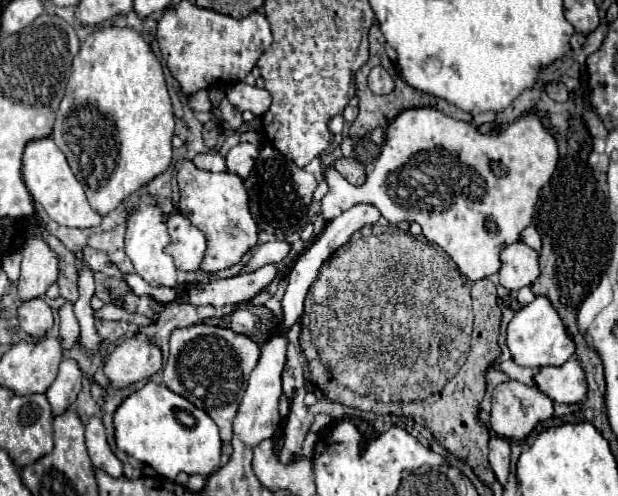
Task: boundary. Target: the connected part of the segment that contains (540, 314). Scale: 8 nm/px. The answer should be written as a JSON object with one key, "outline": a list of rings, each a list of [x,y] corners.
{"outline":[[[535,297],[529,305],[521,307],[515,313],[515,317],[507,325],[505,343],[513,355],[513,361],[525,367],[545,367],[545,365],[559,367],[575,353],[575,343],[569,339],[561,317],[551,307],[547,297]]]}

